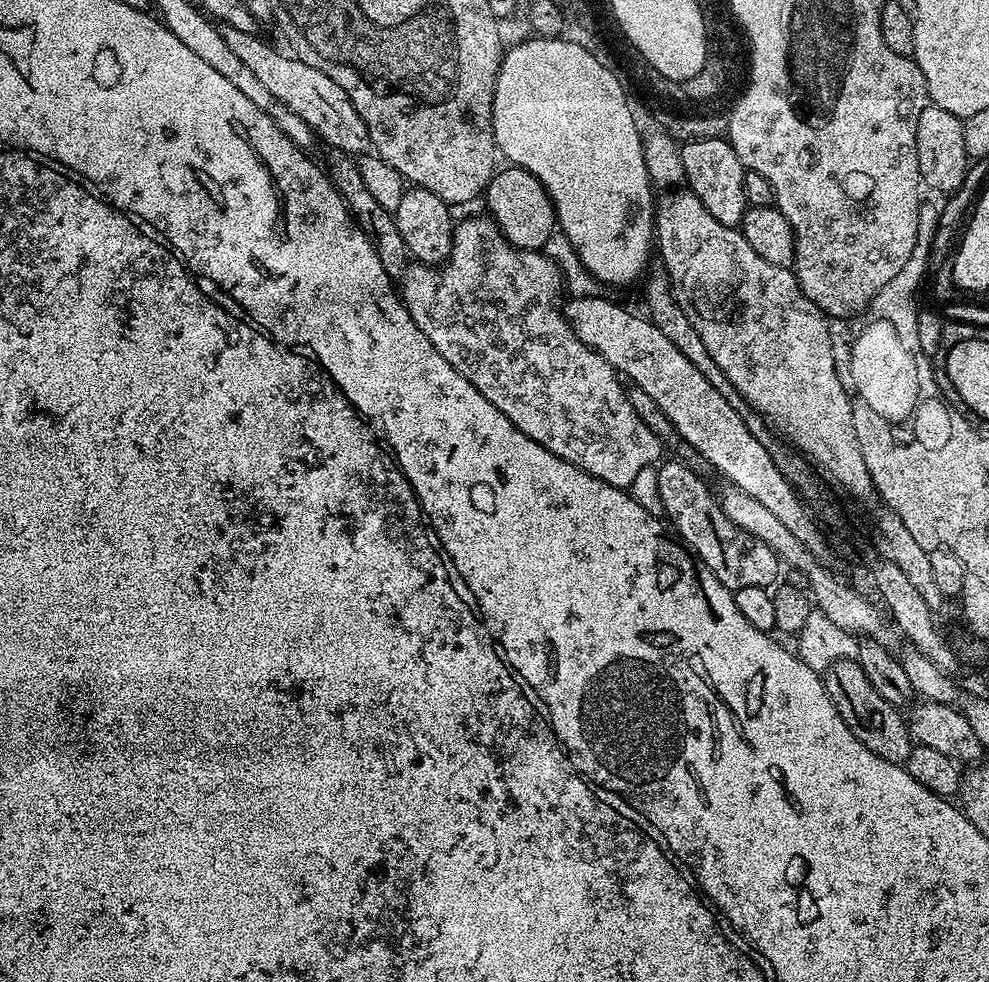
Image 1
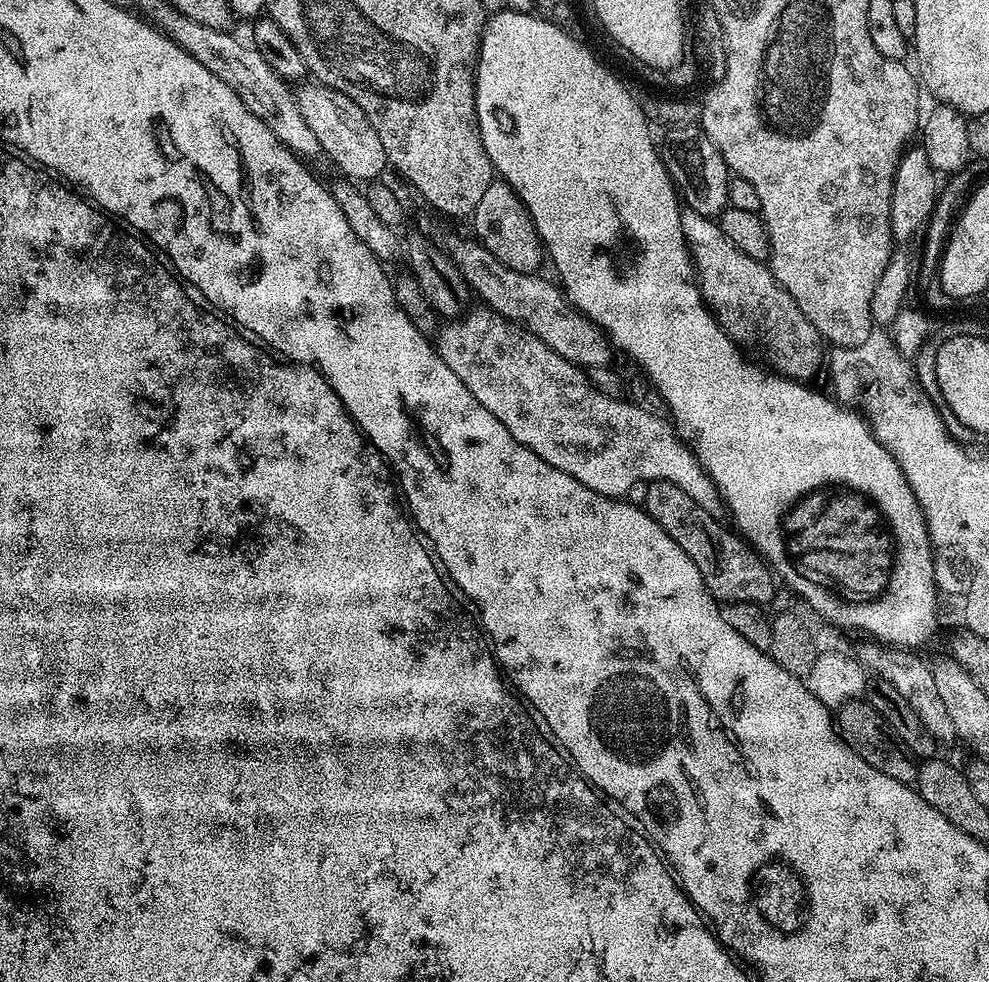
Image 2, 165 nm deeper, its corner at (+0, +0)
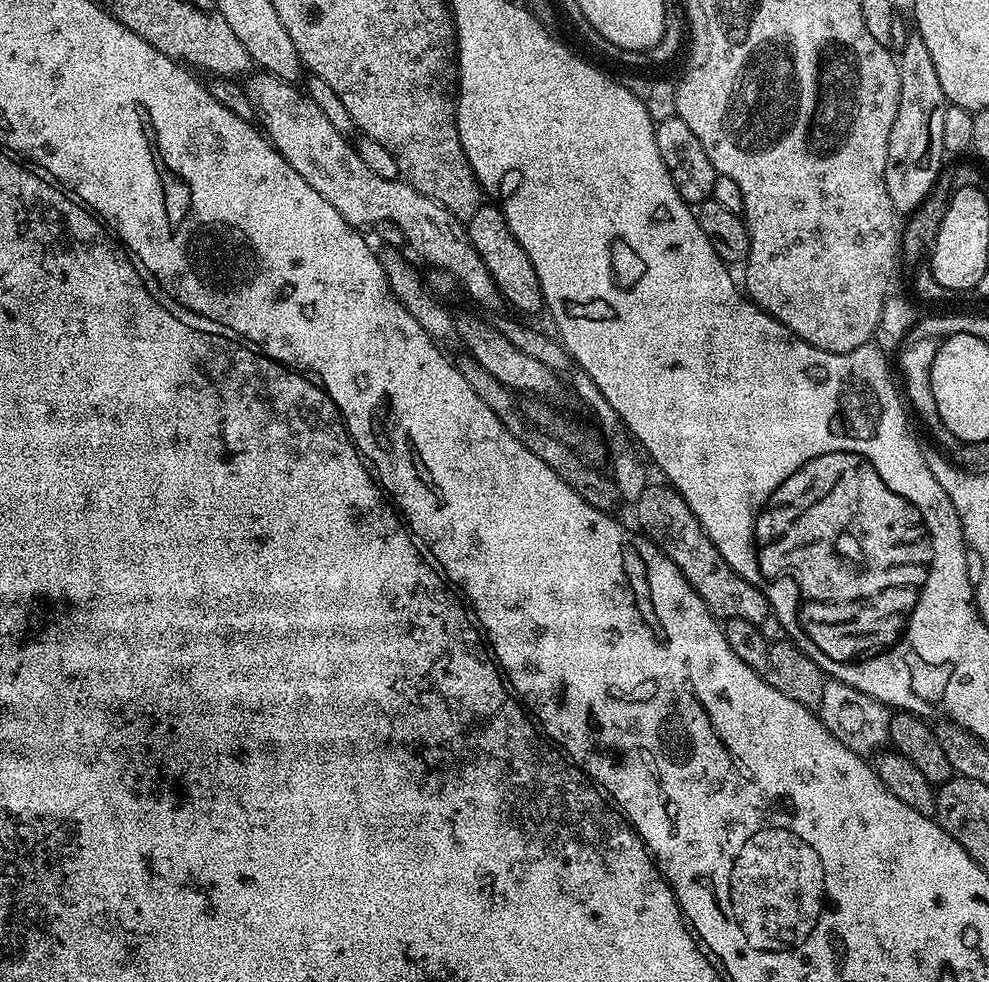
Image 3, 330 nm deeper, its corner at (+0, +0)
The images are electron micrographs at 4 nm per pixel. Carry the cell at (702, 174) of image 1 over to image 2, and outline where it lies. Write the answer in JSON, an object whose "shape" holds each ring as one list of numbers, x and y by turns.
{"shape":[[693,122,683,126,672,126,667,129,662,140,664,165,675,184,677,193,686,205,687,211,697,212,703,216,719,217,728,203,728,182,730,173,728,163,722,158,720,148,710,142,699,123]]}

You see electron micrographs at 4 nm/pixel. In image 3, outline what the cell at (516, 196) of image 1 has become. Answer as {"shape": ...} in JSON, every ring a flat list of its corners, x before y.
{"shape":[[481,203,480,209,466,221,466,227,470,242,474,242,474,250,478,250,482,262,486,262,486,268,496,279,501,297,507,303,509,300,520,312,541,311,544,308,544,295,538,282,538,274,534,274,534,266,530,258,526,258,526,250,518,246,518,238,514,238,514,234,510,232,502,210,495,203]]}

